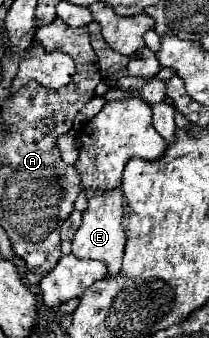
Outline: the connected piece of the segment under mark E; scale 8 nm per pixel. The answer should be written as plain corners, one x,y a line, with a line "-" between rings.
121,188
97,192
95,196
91,196
87,202
87,210
83,212
81,226
79,226
79,230
71,242
73,254
77,258
103,260
109,268
109,276
115,276
121,270
123,248
127,242
127,230
123,226
123,220
125,220
125,198
123,198

